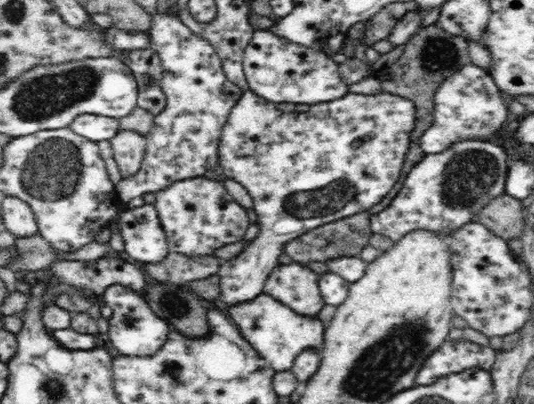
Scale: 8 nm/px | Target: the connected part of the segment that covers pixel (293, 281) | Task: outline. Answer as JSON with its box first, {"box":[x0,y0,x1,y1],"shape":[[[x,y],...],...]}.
{"box":[263,262,326,316],"shape":[[[292,262],[273,268],[263,293],[275,297],[301,316],[315,316],[326,302],[318,287],[319,274],[304,264]]]}

